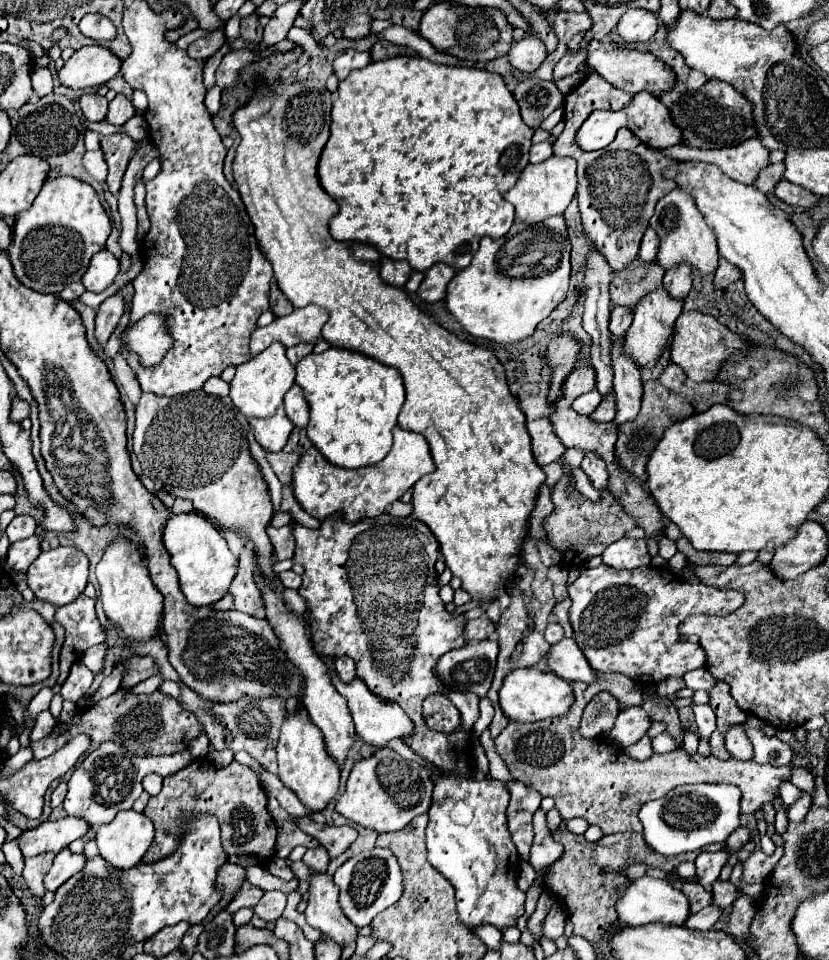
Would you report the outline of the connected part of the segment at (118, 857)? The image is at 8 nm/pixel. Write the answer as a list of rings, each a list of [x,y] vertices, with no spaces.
[[[134,810],[118,812],[118,816],[98,828],[96,844],[100,856],[118,870],[128,870],[142,860],[154,842],[154,826],[150,818]]]

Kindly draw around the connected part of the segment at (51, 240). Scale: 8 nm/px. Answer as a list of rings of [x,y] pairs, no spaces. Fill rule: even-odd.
[[[62,176],[46,180],[30,210],[16,214],[8,256],[16,278],[36,292],[58,294],[70,282],[80,280],[86,290],[102,292],[120,272],[120,260],[104,248],[110,232],[110,218],[104,212],[94,188],[78,178]]]

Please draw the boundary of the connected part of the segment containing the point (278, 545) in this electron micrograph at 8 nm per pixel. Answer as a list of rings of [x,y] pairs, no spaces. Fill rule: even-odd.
[[[268,526],[268,536],[270,536],[274,554],[278,560],[286,560],[286,558],[294,556],[294,536],[292,536],[290,526],[282,526],[282,528]]]

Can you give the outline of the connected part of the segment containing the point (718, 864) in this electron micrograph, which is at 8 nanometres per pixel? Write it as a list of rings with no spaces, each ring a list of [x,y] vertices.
[[[700,852],[696,858],[696,876],[702,886],[710,886],[718,876],[728,860],[728,852]]]

